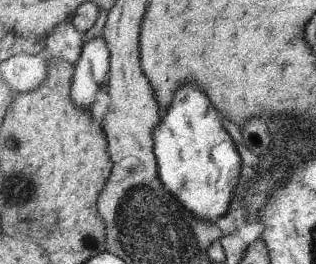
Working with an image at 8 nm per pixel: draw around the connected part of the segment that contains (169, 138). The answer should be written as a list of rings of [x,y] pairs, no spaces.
[[[193,87],[180,89],[177,103],[156,131],[156,154],[161,182],[198,220],[215,224],[228,213],[241,175],[241,157],[205,93]]]

